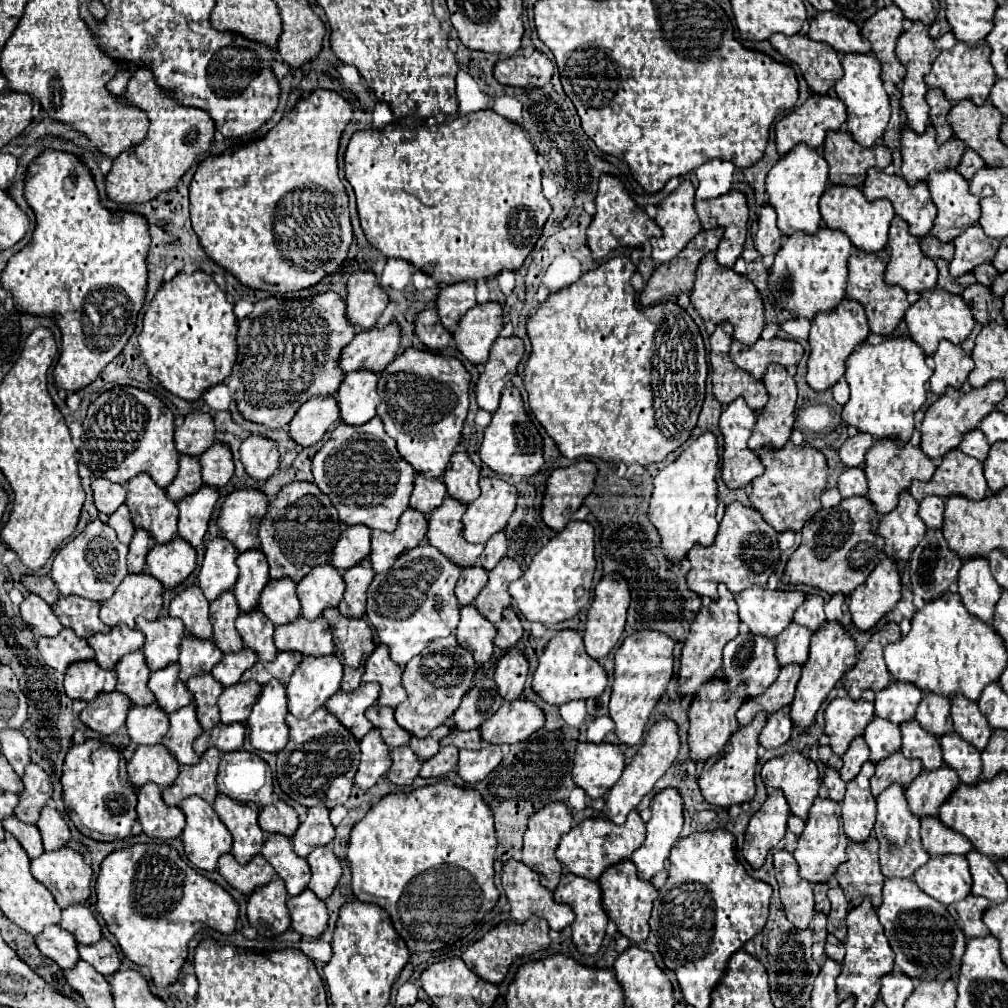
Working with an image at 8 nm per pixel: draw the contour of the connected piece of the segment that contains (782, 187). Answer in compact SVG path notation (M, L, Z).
M804 144L790 150L786 156L778 160L776 166L766 176L766 196L768 204L776 210L778 228L784 236L792 236L794 232L816 234L820 230L820 212L818 200L828 186L828 164L818 150L812 150Z

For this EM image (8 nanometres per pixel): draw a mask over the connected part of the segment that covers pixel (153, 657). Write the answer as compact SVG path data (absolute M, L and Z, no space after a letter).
M144 618L136 620L136 628L146 636L146 642L142 646L146 666L156 672L176 662L178 648L182 638L186 636L184 624L180 618L158 618L156 622L148 622Z

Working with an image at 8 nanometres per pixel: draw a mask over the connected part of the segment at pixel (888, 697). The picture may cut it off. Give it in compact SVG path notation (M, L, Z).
M892 682L888 688L876 692L876 716L900 726L916 718L920 700L922 692L916 690L916 686Z

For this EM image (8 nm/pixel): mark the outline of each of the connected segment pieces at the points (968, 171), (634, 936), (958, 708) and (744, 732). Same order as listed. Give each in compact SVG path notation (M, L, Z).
M966 150L966 152L964 152L964 158L960 160L960 166L958 166L956 170L970 182L972 176L974 176L980 168L984 168L984 160L982 160L978 154L972 154L970 150Z
M620 862L620 866L604 870L604 874L598 878L598 884L602 888L602 908L608 914L608 918L618 926L618 932L634 944L644 942L650 930L648 918L652 912L652 902L658 894L654 886L650 882L640 882L640 878L636 878L636 868L632 862Z
M956 698L956 702L952 702L952 720L954 732L962 740L972 744L978 752L982 752L992 730L988 730L988 722L984 722L978 706L972 706L972 702L964 702L964 698Z
M758 714L752 724L738 728L736 734L728 740L724 750L718 756L706 760L702 774L700 774L700 792L708 804L728 810L734 804L744 804L754 798L754 774L756 774L756 750L758 750L758 736L760 730L766 726L766 714Z

